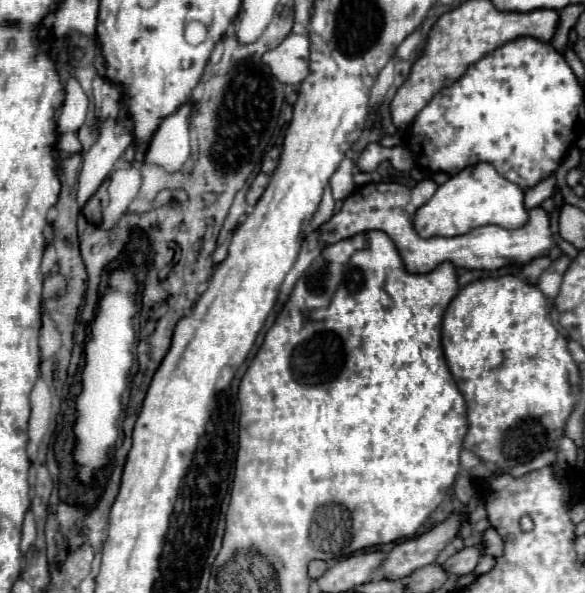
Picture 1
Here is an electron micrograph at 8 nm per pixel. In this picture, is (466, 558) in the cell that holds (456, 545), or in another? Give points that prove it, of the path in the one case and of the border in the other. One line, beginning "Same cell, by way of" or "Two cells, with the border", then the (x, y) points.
Two cells, with the border (443, 566), (449, 557), (464, 549), (467, 544)

